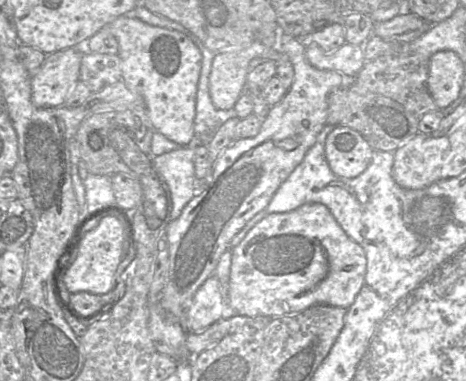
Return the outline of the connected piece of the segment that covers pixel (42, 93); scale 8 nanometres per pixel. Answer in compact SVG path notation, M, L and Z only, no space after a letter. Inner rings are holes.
M74 47L46 54L45 60L31 78L31 100L36 107L50 108L64 106L73 86L79 81L82 54Z

